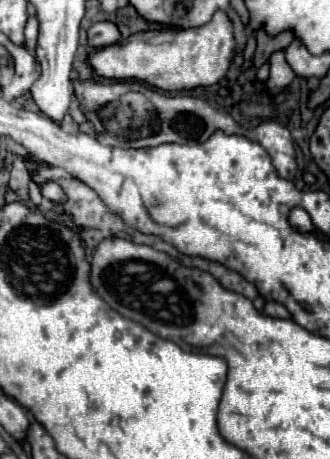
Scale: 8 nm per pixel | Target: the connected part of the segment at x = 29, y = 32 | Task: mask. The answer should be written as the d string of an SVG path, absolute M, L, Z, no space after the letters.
M30 17L28 23L26 23L26 47L30 51L34 51L36 47L36 39L38 39L38 19L36 17Z

